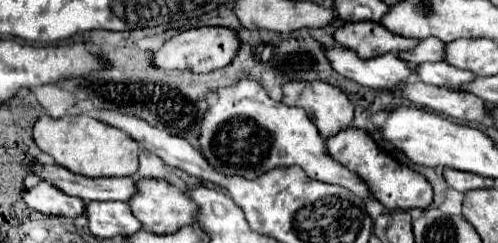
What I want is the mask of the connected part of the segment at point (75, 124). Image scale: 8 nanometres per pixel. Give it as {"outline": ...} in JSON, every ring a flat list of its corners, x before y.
{"outline":[[41,116,33,124,35,144,53,156,53,160,81,176,133,176,137,172,137,156,139,144,129,138,123,130,109,126,91,116,65,116,65,118,49,118]]}

